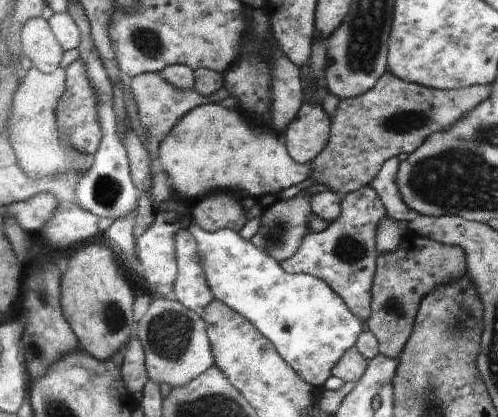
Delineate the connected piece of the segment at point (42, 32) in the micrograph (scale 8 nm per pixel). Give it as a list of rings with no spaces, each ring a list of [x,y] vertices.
[[[34,17],[24,23],[21,47],[24,56],[44,74],[56,70],[64,53],[48,21],[43,17]]]

